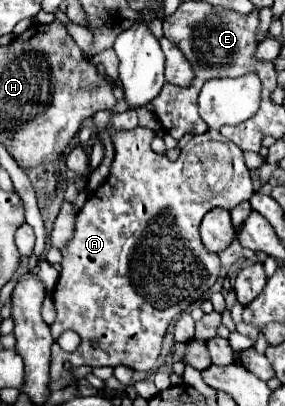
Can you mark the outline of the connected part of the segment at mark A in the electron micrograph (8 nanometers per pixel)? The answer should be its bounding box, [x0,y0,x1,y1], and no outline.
[50,127,254,379]

